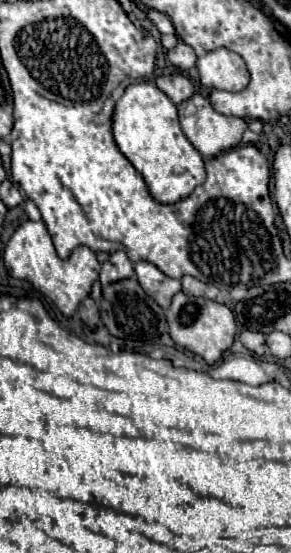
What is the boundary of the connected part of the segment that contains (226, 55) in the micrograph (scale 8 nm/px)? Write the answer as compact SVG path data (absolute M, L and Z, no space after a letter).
M227 48L207 52L197 60L201 84L207 88L239 92L249 84L249 72L243 58Z

